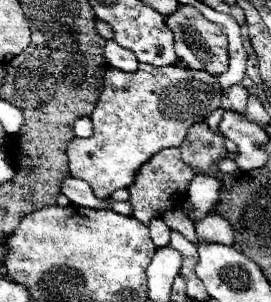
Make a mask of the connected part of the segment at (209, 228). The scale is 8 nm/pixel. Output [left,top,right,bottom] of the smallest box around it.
[194,212,234,246]

